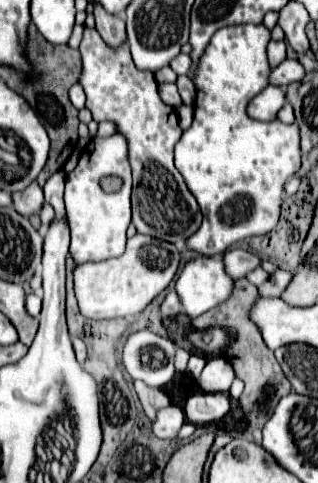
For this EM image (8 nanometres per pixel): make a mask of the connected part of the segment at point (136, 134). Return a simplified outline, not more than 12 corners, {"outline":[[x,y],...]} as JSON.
{"outline":[[86,29],[80,85],[130,143],[132,223],[184,245],[202,213],[182,137],[128,45]]}

